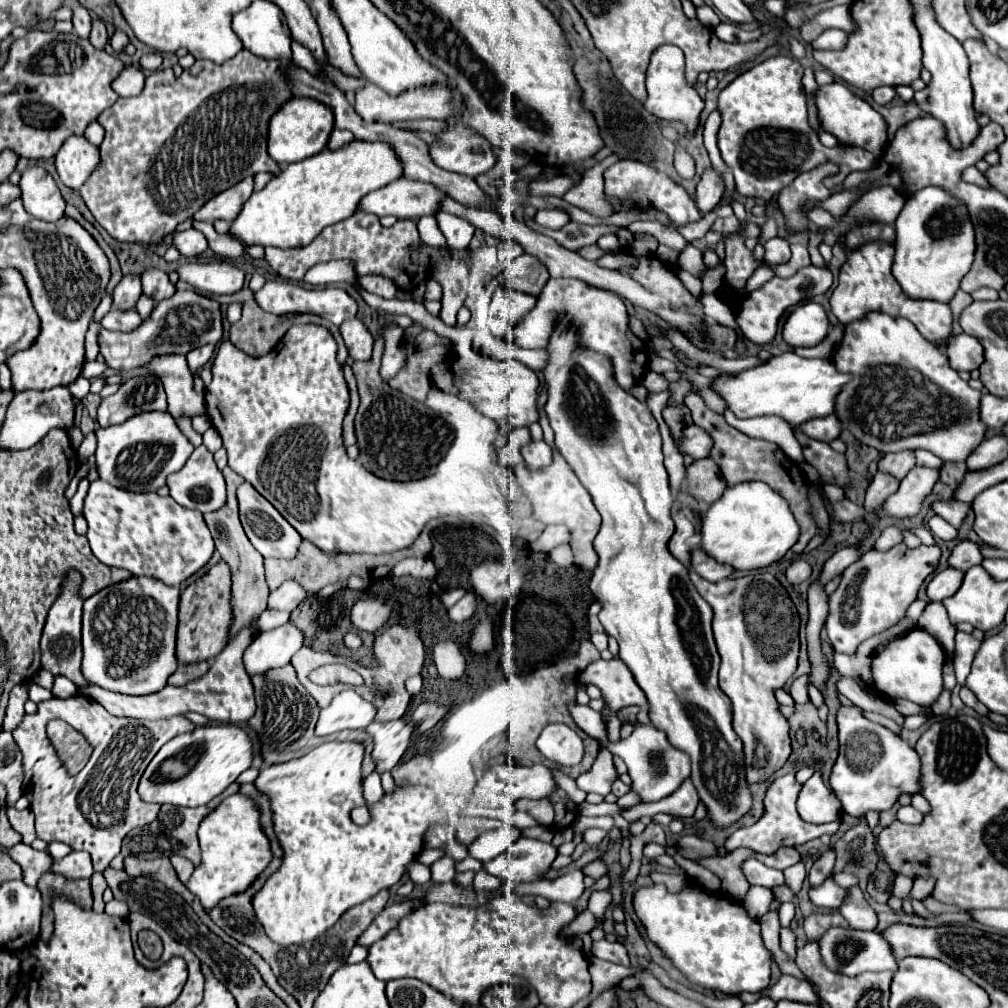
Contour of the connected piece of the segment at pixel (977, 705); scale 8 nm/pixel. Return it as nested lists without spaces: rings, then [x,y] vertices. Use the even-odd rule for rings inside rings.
[[[962,686],[962,690],[960,690],[960,698],[962,698],[962,702],[964,702],[966,706],[974,708],[978,714],[988,714],[988,708],[986,708],[986,706],[982,706],[982,702],[978,702],[978,700],[976,700],[976,696],[974,696],[974,692],[972,692],[970,688]]]

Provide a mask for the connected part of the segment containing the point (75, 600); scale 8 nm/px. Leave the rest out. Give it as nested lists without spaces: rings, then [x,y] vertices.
[[[72,570],[68,578],[64,580],[64,590],[60,598],[54,602],[54,606],[48,612],[48,620],[42,632],[42,664],[48,666],[48,672],[52,674],[62,674],[68,680],[72,680],[78,690],[82,692],[90,684],[86,682],[80,664],[82,664],[82,644],[80,644],[80,620],[82,620],[82,598],[78,596],[78,586],[80,586],[80,574]]]

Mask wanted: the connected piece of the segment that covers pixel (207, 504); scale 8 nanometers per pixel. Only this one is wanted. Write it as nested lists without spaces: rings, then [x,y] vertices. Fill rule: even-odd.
[[[202,444],[198,446],[192,456],[186,460],[184,468],[170,474],[166,478],[166,484],[170,488],[170,496],[184,508],[192,508],[192,510],[200,510],[200,512],[214,512],[218,508],[222,508],[222,504],[226,504],[226,484],[222,478],[222,472],[218,470],[212,452]]]

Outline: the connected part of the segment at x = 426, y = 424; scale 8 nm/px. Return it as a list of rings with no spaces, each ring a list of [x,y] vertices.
[[[382,340],[374,342],[374,356],[368,362],[354,362],[352,372],[358,382],[360,408],[354,420],[356,440],[360,448],[358,462],[374,476],[396,482],[410,482],[428,476],[428,470],[436,466],[452,446],[452,428],[448,430],[448,418],[434,412],[426,404],[420,404],[402,392],[392,390],[378,374],[382,356]]]

